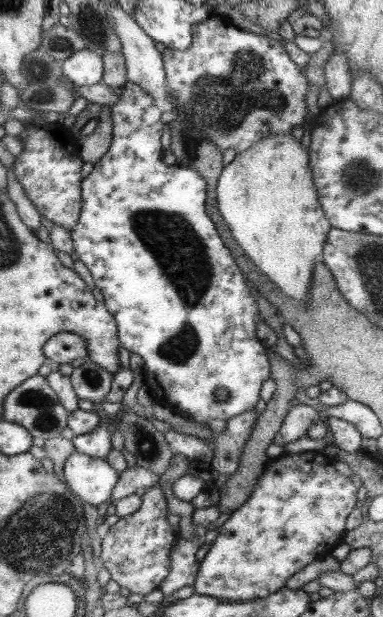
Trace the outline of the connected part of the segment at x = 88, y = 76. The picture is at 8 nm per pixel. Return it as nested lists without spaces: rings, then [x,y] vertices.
[[[84,47],[62,62],[63,76],[76,86],[92,86],[104,76],[103,58]]]

